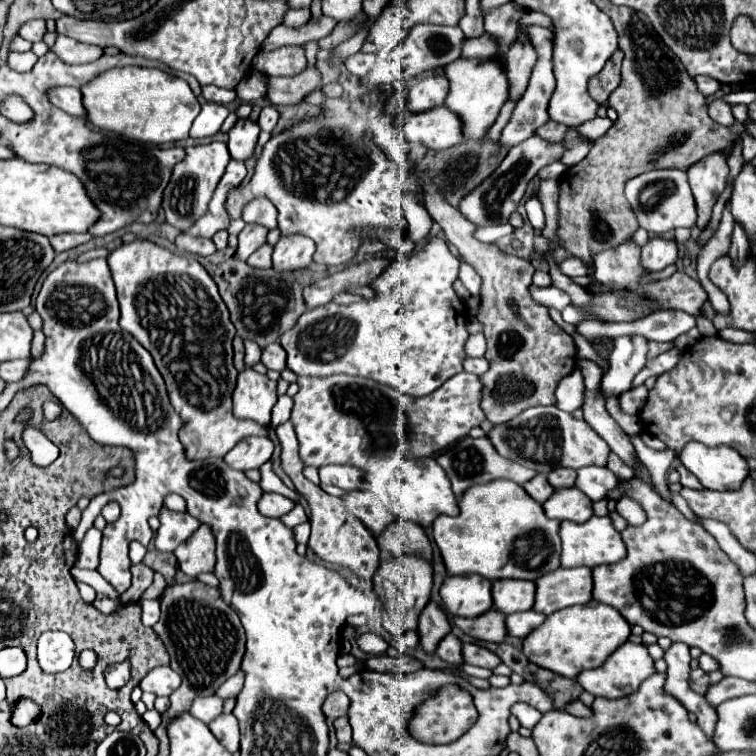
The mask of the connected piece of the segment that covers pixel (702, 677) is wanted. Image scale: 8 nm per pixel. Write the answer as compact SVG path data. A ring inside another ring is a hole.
M695 669L695 671L691 671L691 679L689 679L689 685L691 685L691 689L695 689L695 693L705 693L707 691L707 687L709 685L713 685L713 683L719 683L723 679L723 675L721 675L721 671L713 671L713 673L705 673L705 671L701 671L701 669Z

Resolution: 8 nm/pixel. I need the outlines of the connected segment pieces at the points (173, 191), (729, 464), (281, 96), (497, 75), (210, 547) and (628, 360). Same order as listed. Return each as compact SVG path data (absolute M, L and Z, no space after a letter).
M211 141L205 145L195 145L185 149L187 155L179 165L175 165L171 181L163 193L163 209L167 215L167 221L177 227L179 231L189 229L201 215L207 211L207 203L217 187L217 181L225 173L227 163L231 161L231 155L227 153L227 143L223 141Z
M691 441L691 443L687 443L683 447L683 451L679 453L679 459L699 479L697 481L683 465L677 467L677 473L681 475L681 485L683 487L691 487L691 489L703 489L703 487L705 489L715 489L715 491L737 489L737 487L741 487L743 479L749 475L749 467L747 467L745 459L739 453L735 453L735 449L725 447L725 445L721 445L721 447L707 447L703 443L699 443L699 441Z
M307 65L303 73L293 77L269 77L269 93L273 105L293 107L305 101L305 97L321 87L321 73L315 65Z
M463 59L453 61L451 65L445 67L445 75L451 83L449 95L445 99L445 107L451 109L459 121L463 121L463 137L471 141L479 141L485 137L487 129L495 123L503 103L507 101L507 75L505 75L505 65L501 61L493 59Z
M201 525L183 545L175 549L175 557L185 575L197 577L203 571L213 571L215 565L215 535L209 525Z
M639 335L617 337L615 349L609 357L609 371L603 375L599 391L605 399L619 397L631 389L635 375L647 363L647 339Z

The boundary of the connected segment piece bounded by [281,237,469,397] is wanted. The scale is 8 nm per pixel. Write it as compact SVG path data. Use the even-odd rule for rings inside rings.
M431 237L419 251L403 257L401 261L393 261L389 269L385 269L385 279L379 277L373 283L377 291L375 299L363 299L351 305L337 305L331 301L323 307L305 311L297 319L297 325L281 337L281 345L287 351L287 367L297 375L313 377L327 377L335 373L369 377L415 397L435 391L443 381L463 371L465 361L463 347L469 337L465 329L467 309L451 285L457 279L459 263L459 257L449 251L443 239Z

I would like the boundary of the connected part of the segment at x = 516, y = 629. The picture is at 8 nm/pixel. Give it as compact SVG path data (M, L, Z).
M523 611L523 613L507 615L507 619L505 619L507 635L511 635L511 637L527 637L543 621L545 621L545 615L535 613L535 611Z

